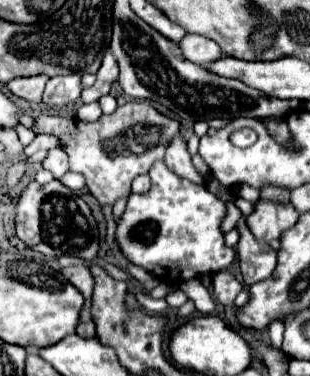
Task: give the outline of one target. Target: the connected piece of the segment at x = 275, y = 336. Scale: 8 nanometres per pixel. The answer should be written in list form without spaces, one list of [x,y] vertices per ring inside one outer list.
[[[273,320],[269,324],[269,336],[271,336],[271,346],[281,348],[281,338],[283,338],[283,322]]]

